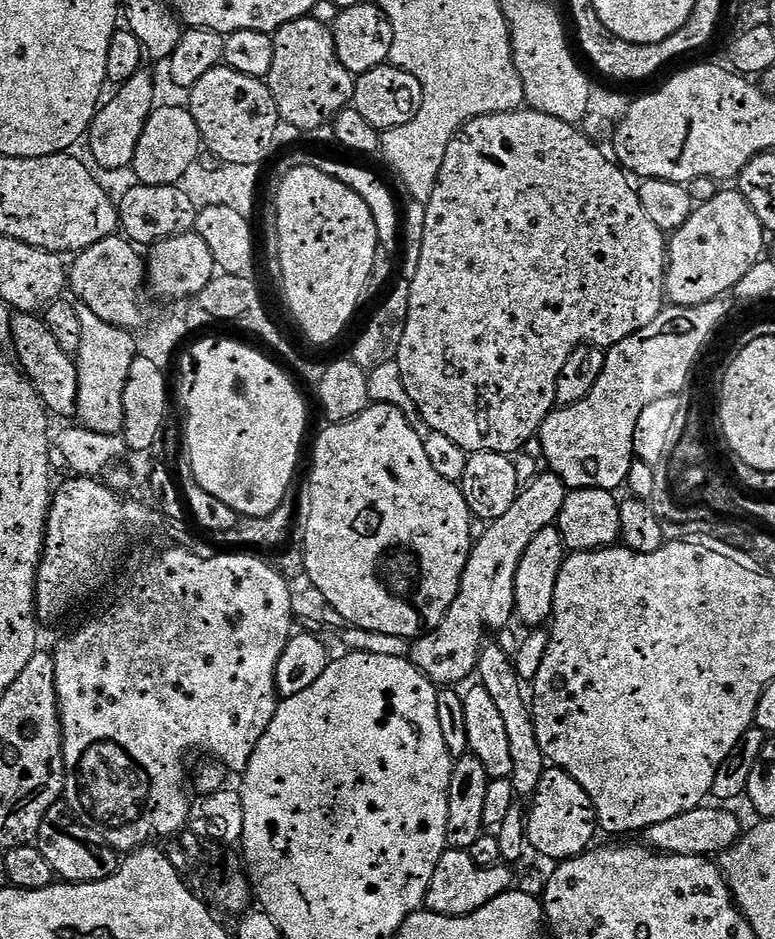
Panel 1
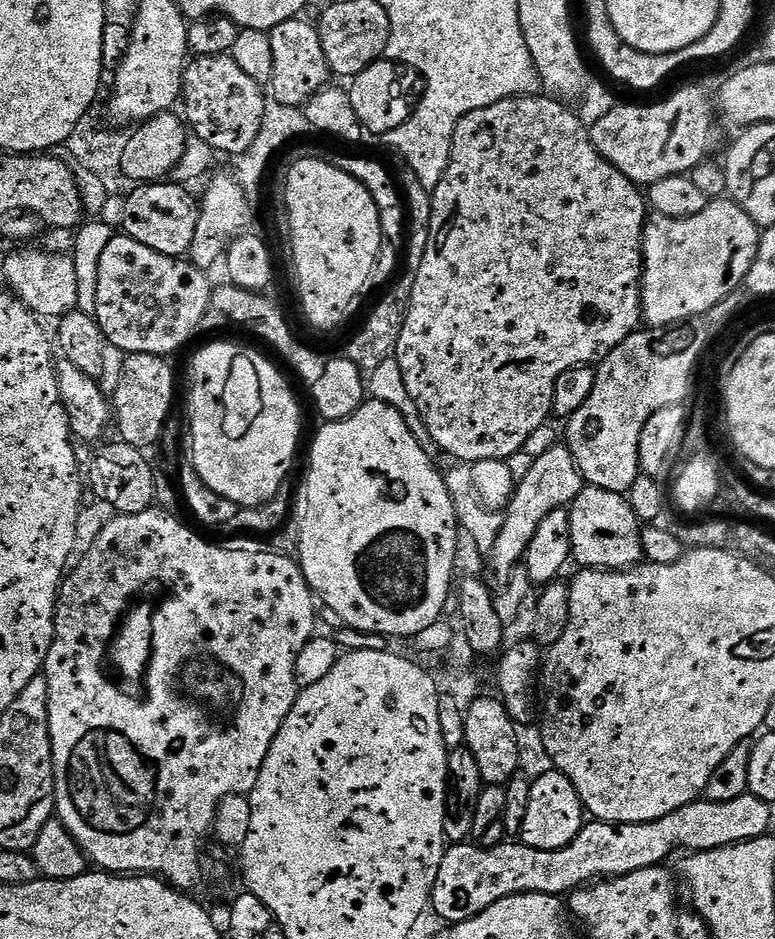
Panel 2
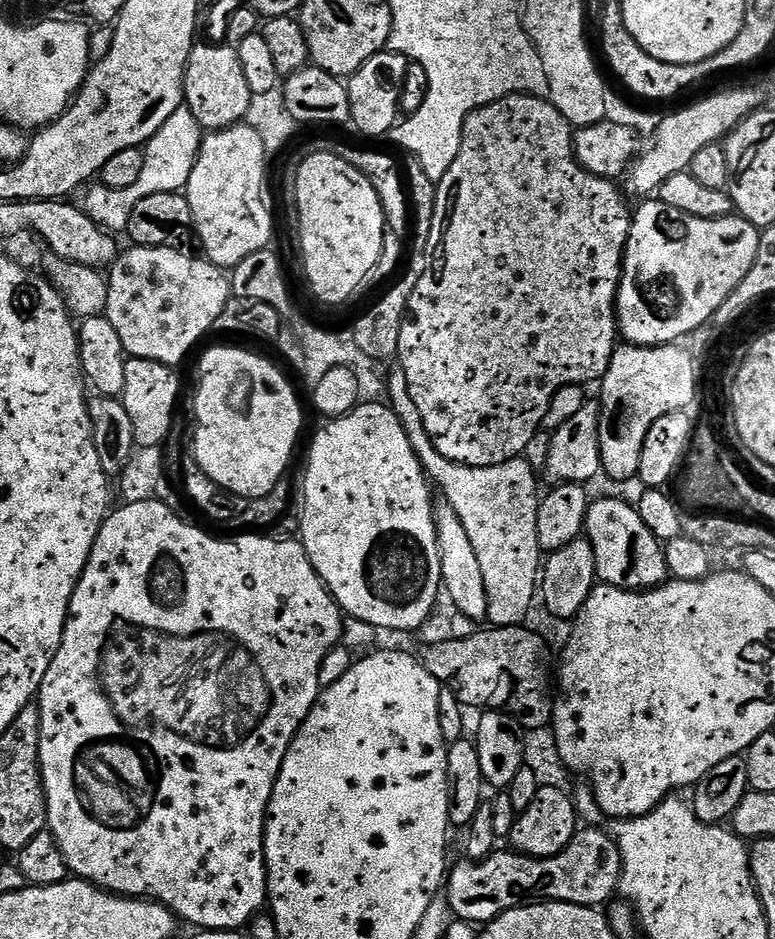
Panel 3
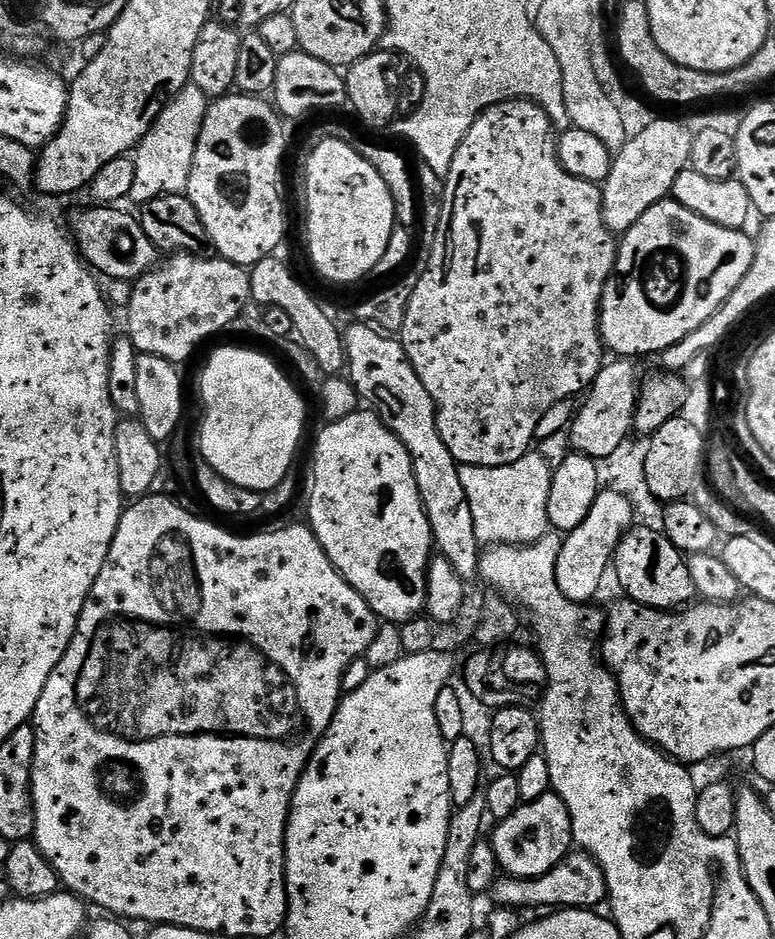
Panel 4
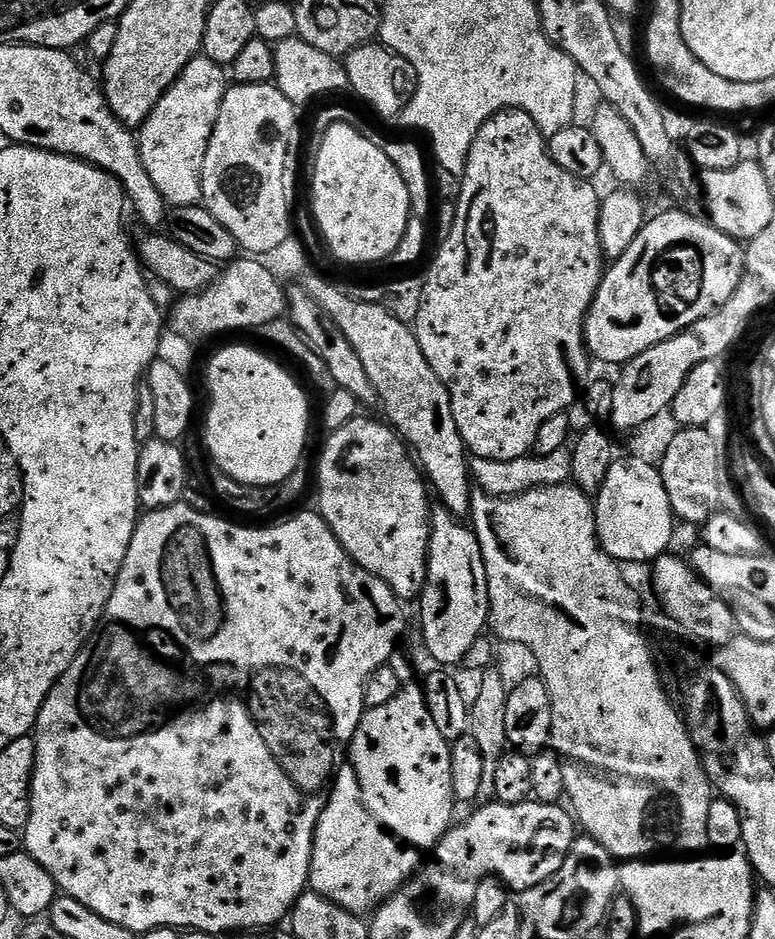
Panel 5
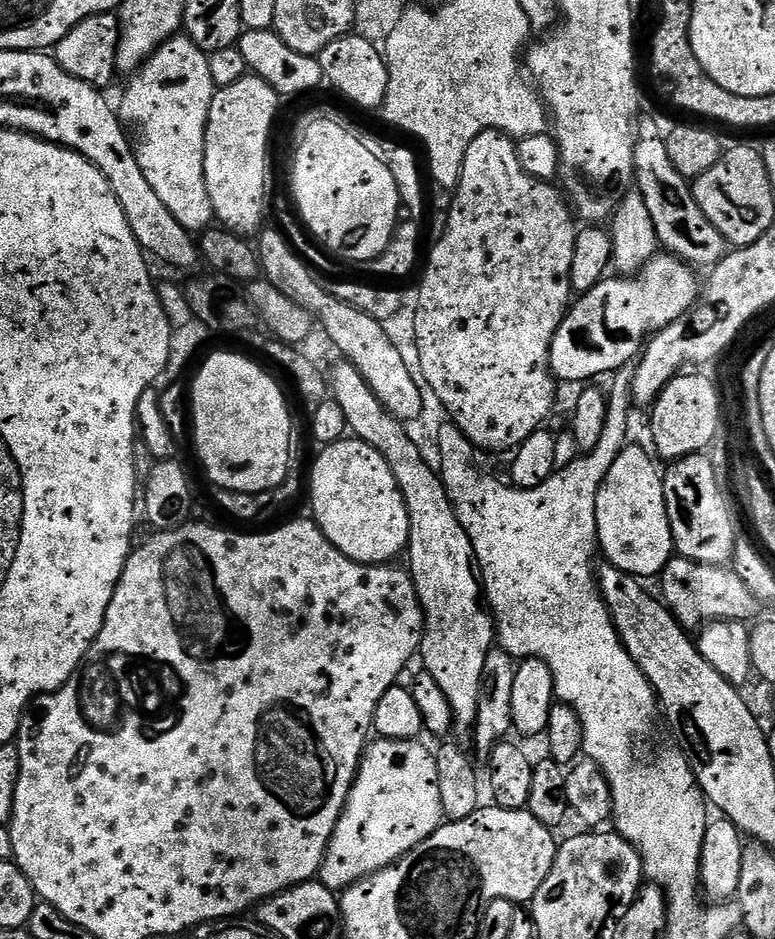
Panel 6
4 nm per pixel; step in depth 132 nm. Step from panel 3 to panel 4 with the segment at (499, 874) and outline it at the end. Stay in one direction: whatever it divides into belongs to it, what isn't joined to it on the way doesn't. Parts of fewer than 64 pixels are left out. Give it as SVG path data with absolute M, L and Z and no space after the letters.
M569 854L565 856L564 861L558 866L554 866L546 874L535 876L529 880L519 878L500 878L497 879L494 887L491 889L490 896L497 901L497 905L513 910L525 910L524 908L546 908L542 910L557 910L568 908L595 909L598 905L604 904L608 895L608 887L606 886L606 878L602 874L602 870L598 866L598 862L593 860L587 854Z

